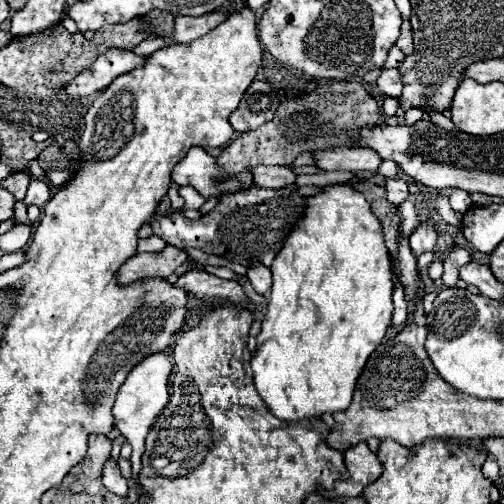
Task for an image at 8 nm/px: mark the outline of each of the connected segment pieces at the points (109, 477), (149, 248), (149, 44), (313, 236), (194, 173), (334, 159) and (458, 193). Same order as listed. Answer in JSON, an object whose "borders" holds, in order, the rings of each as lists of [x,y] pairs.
{"borders":[[[[108,460],[108,464],[104,464],[102,482],[104,482],[104,486],[106,486],[110,492],[114,492],[114,494],[118,494],[118,496],[122,496],[122,498],[128,498],[128,482],[126,482],[126,478],[120,474],[116,462]]],[[[152,235],[146,239],[139,239],[137,253],[160,252],[166,243],[160,237]]],[[[158,36],[156,40],[144,40],[142,44],[138,44],[138,46],[134,48],[134,52],[136,52],[138,56],[152,56],[156,50],[160,50],[160,48],[164,48],[164,46],[168,46],[166,38]]],[[[336,184],[336,186],[326,186],[322,194],[310,196],[308,198],[308,214],[304,214],[304,220],[300,226],[296,226],[296,232],[288,236],[284,242],[284,248],[276,254],[276,260],[272,262],[272,290],[268,298],[268,310],[266,318],[262,320],[262,330],[256,336],[258,340],[258,350],[252,354],[252,372],[254,372],[254,386],[268,406],[268,410],[282,422],[302,422],[308,418],[320,418],[322,414],[336,414],[344,412],[344,408],[350,406],[352,394],[356,388],[356,380],[368,360],[368,356],[382,344],[386,330],[390,326],[390,316],[392,316],[392,280],[390,280],[390,256],[388,248],[382,238],[382,226],[378,218],[372,214],[370,204],[364,200],[364,196],[354,190],[348,184]]],[[[198,146],[190,148],[184,160],[176,164],[176,168],[172,170],[172,180],[178,186],[194,186],[204,198],[234,194],[254,186],[252,170],[226,174],[216,164],[216,158]]],[[[336,148],[316,152],[316,166],[322,170],[350,170],[376,174],[382,162],[380,154],[372,148]]],[[[452,190],[450,192],[450,204],[452,204],[452,208],[454,210],[458,210],[458,212],[466,212],[470,206],[472,206],[472,202],[470,202],[470,194],[468,192],[464,192],[464,190]]]]}

